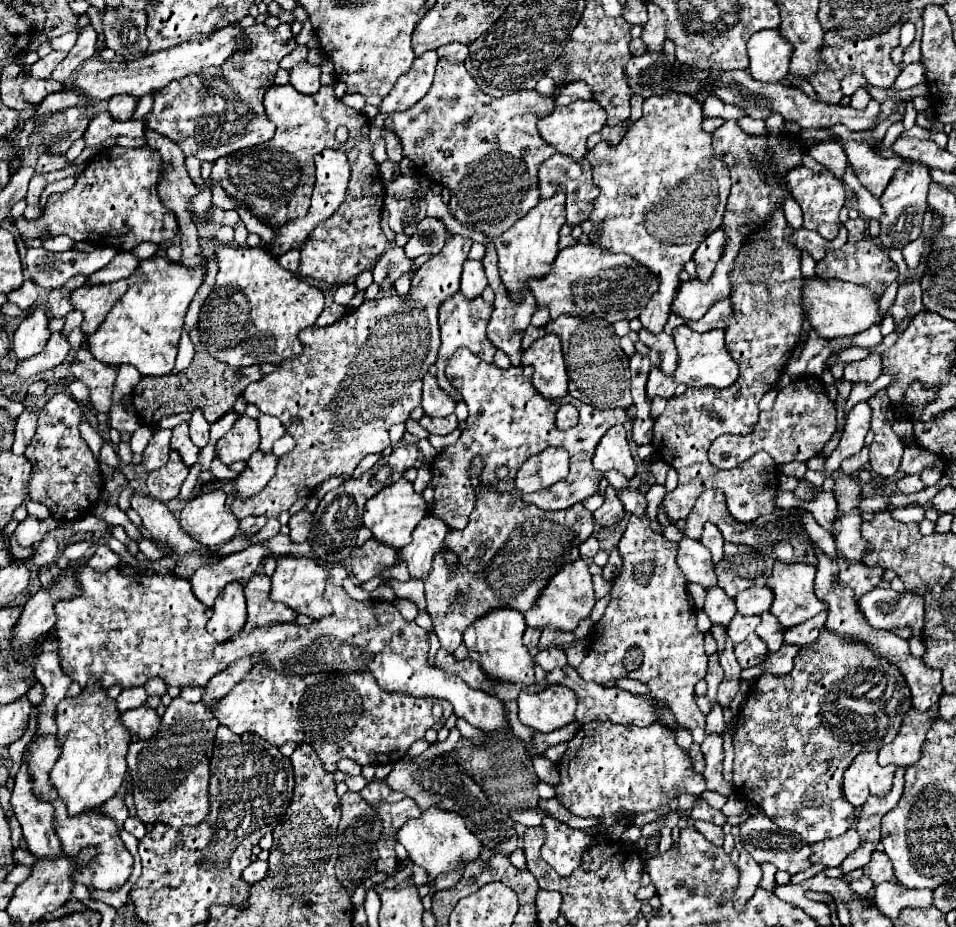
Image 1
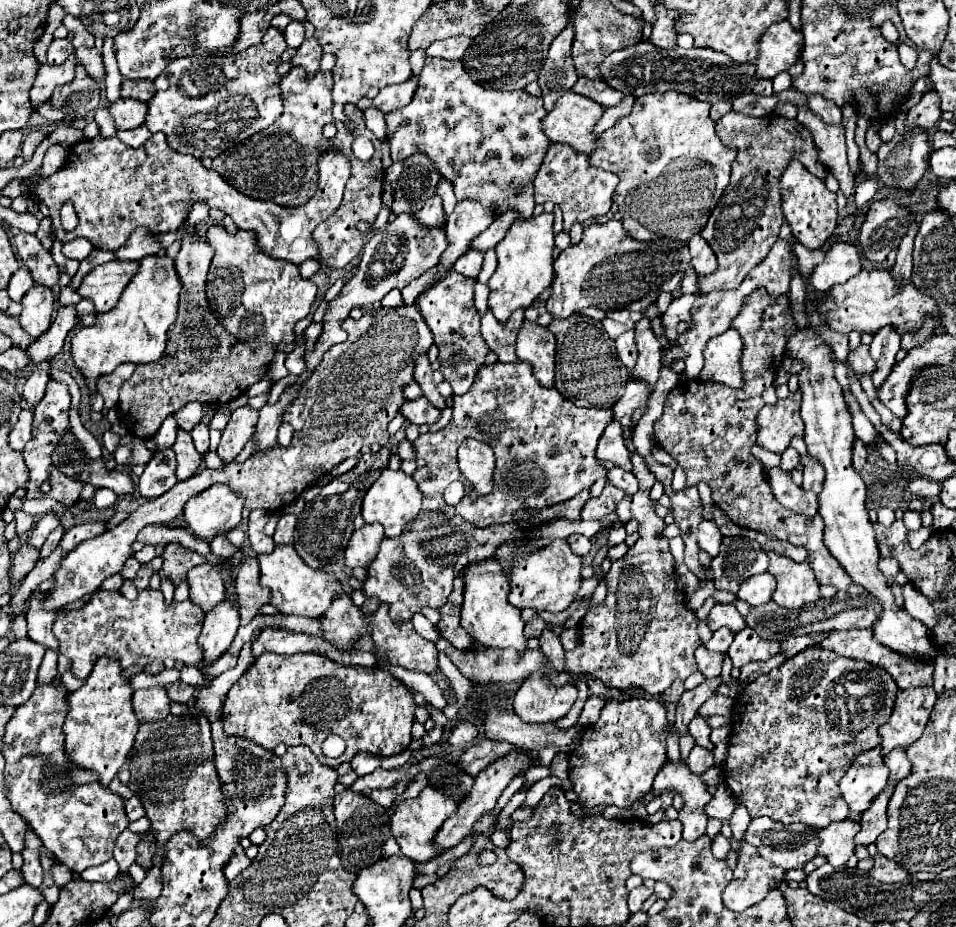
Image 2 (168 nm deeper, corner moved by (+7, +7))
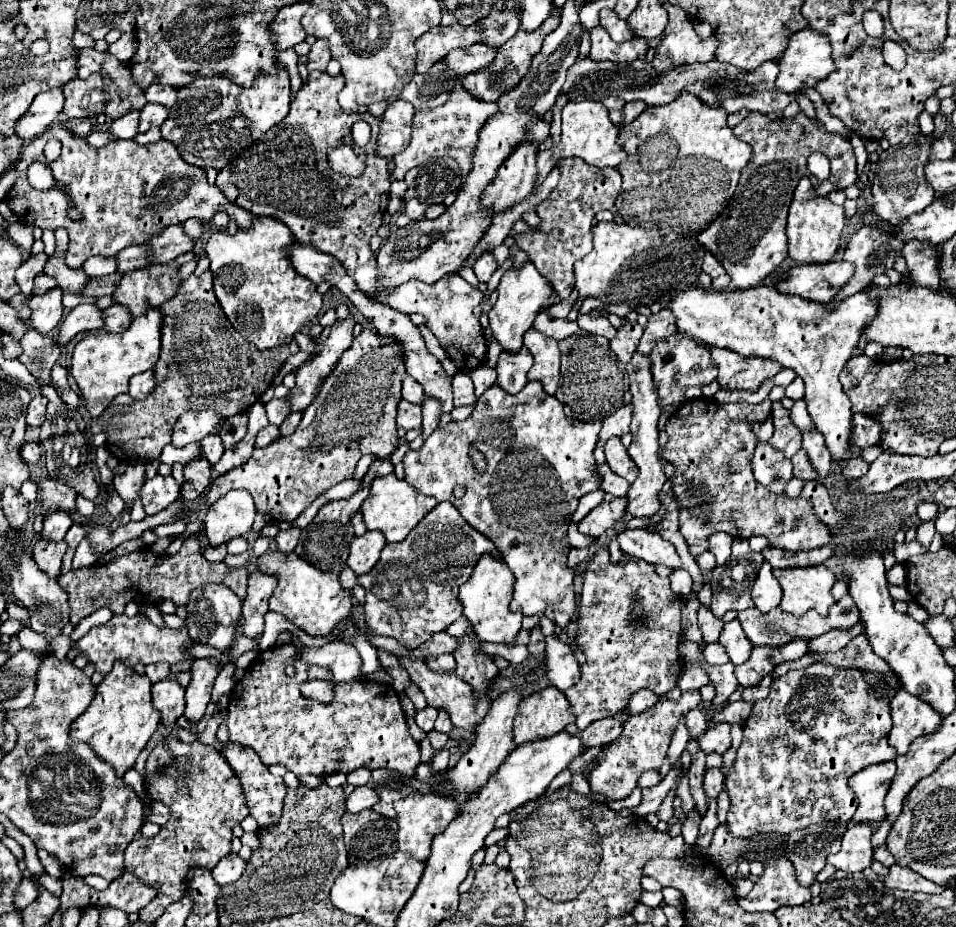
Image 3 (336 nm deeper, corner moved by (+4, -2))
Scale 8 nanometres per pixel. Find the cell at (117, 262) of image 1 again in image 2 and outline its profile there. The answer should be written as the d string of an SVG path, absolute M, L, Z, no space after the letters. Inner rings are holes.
M136 228L128 242L114 252L116 260L142 260L144 256L154 256L160 252L160 244L152 238L152 234L146 228Z

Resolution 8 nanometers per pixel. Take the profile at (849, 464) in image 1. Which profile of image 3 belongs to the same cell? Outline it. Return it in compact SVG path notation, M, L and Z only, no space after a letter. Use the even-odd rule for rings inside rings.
M855 457L845 459L841 463L841 475L847 479L859 479L867 473L867 469L869 469L869 465L863 459L855 459Z

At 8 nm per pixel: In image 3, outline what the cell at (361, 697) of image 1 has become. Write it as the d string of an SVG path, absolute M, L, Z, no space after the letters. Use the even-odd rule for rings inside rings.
M291 643L261 651L231 691L225 721L229 739L255 749L263 763L279 763L295 775L351 773L359 767L387 767L407 777L415 775L421 763L421 747L409 735L399 697L391 685L337 683L333 703L323 705L299 695L299 687L307 679L331 679L331 671L301 661Z

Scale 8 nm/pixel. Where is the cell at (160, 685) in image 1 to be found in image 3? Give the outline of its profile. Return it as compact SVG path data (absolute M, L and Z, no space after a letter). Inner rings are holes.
M151 663L151 665L145 665L145 675L151 679L151 683L157 683L171 675L169 669L171 669L169 663Z

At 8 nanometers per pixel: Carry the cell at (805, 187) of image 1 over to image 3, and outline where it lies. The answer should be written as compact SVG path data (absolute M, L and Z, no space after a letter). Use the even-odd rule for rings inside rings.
M803 177L795 189L793 203L787 217L787 239L789 239L789 259L797 263L829 263L839 249L841 231L845 225L843 207L833 205L827 197L819 197L811 187L809 177Z

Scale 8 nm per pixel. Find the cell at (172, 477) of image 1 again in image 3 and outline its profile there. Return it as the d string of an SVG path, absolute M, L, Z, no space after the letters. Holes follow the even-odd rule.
M155 475L153 479L147 479L141 489L141 501L147 515L155 515L169 507L179 497L179 487L173 477Z

